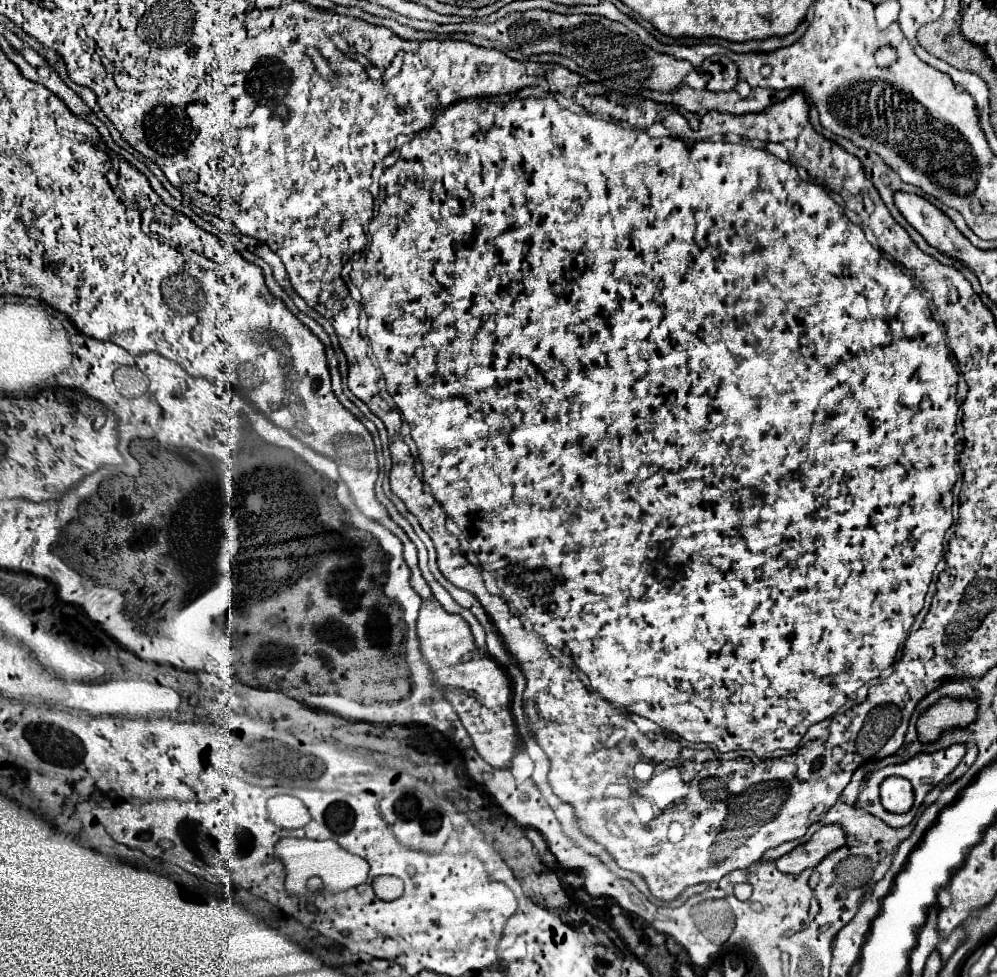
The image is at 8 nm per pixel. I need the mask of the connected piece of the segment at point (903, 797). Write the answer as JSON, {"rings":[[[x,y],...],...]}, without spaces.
{"rings":[[[888,777],[880,787],[882,805],[890,813],[908,813],[914,805],[914,791],[908,779]]]}

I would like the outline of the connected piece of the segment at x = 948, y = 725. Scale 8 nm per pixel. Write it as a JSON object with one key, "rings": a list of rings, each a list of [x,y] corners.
{"rings":[[[942,697],[918,717],[916,731],[920,743],[934,743],[952,729],[966,729],[976,721],[978,705],[974,699]]]}

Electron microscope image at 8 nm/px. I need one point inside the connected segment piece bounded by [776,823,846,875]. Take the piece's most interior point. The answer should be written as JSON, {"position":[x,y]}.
{"position":[829,838]}

